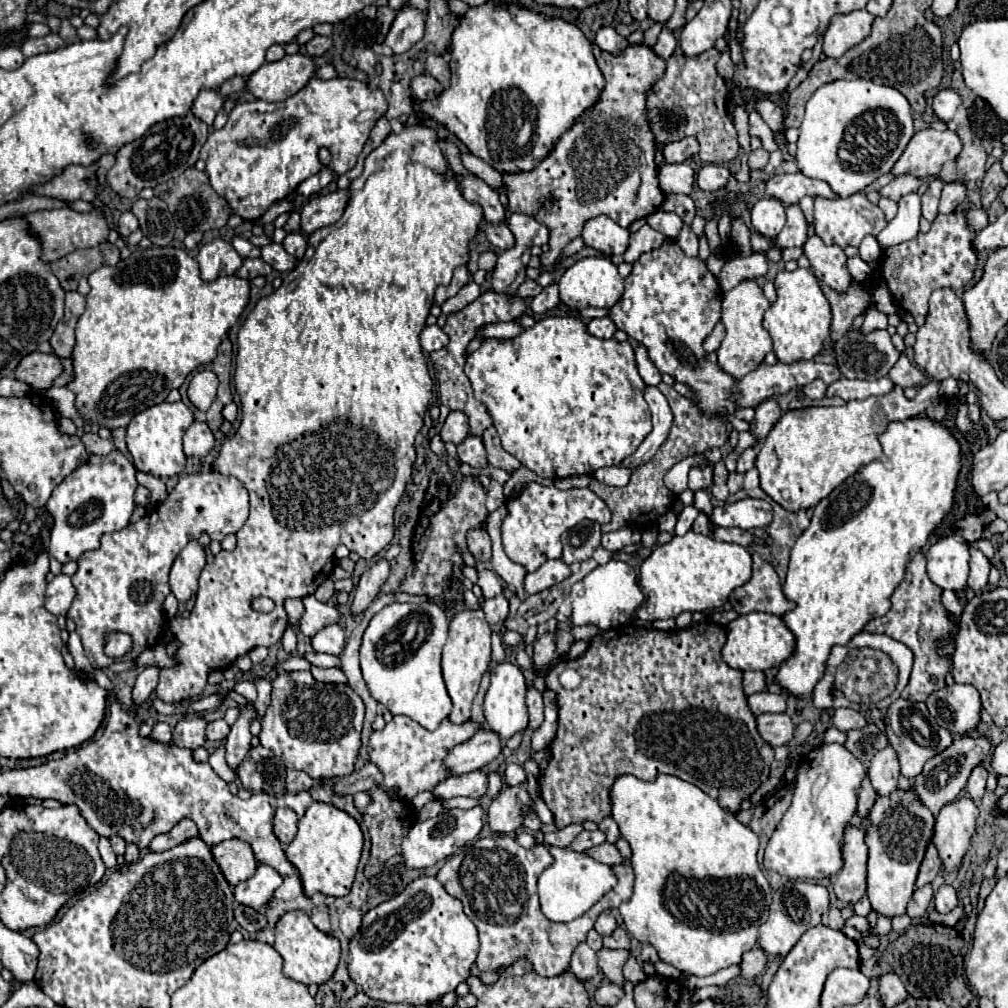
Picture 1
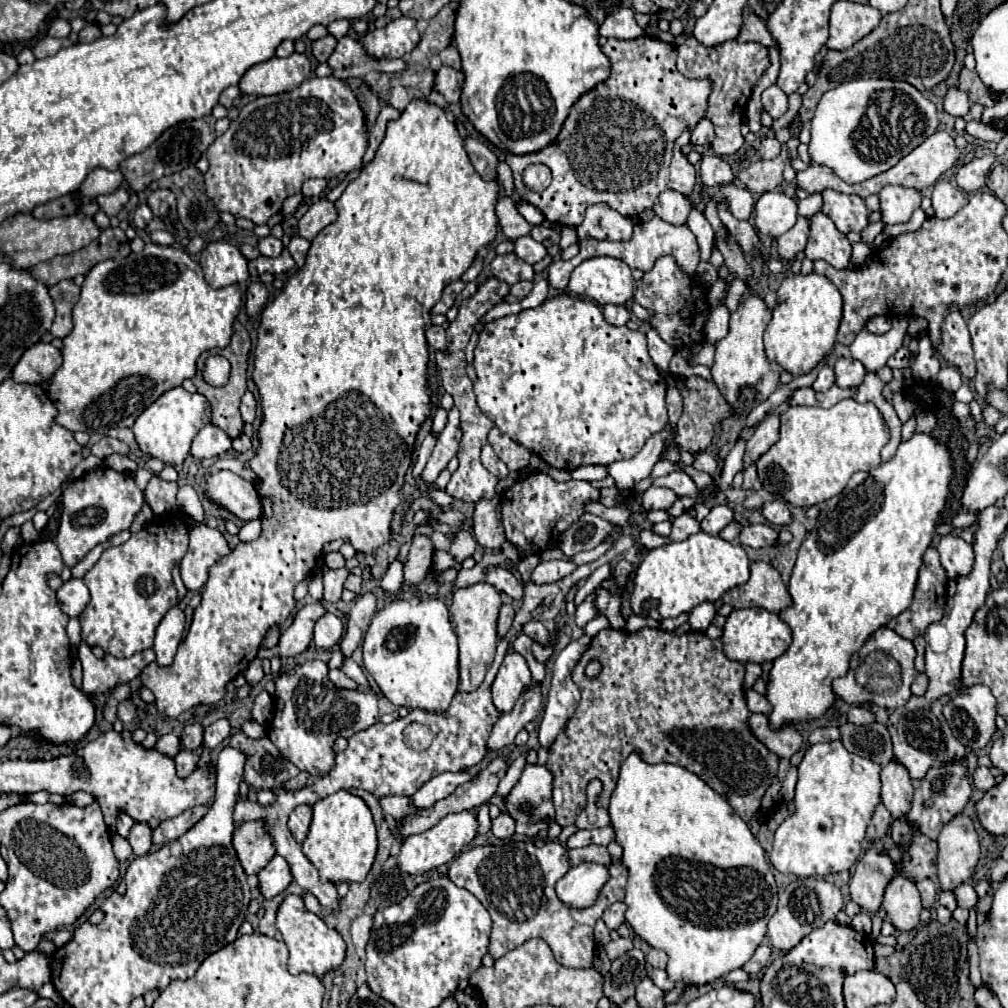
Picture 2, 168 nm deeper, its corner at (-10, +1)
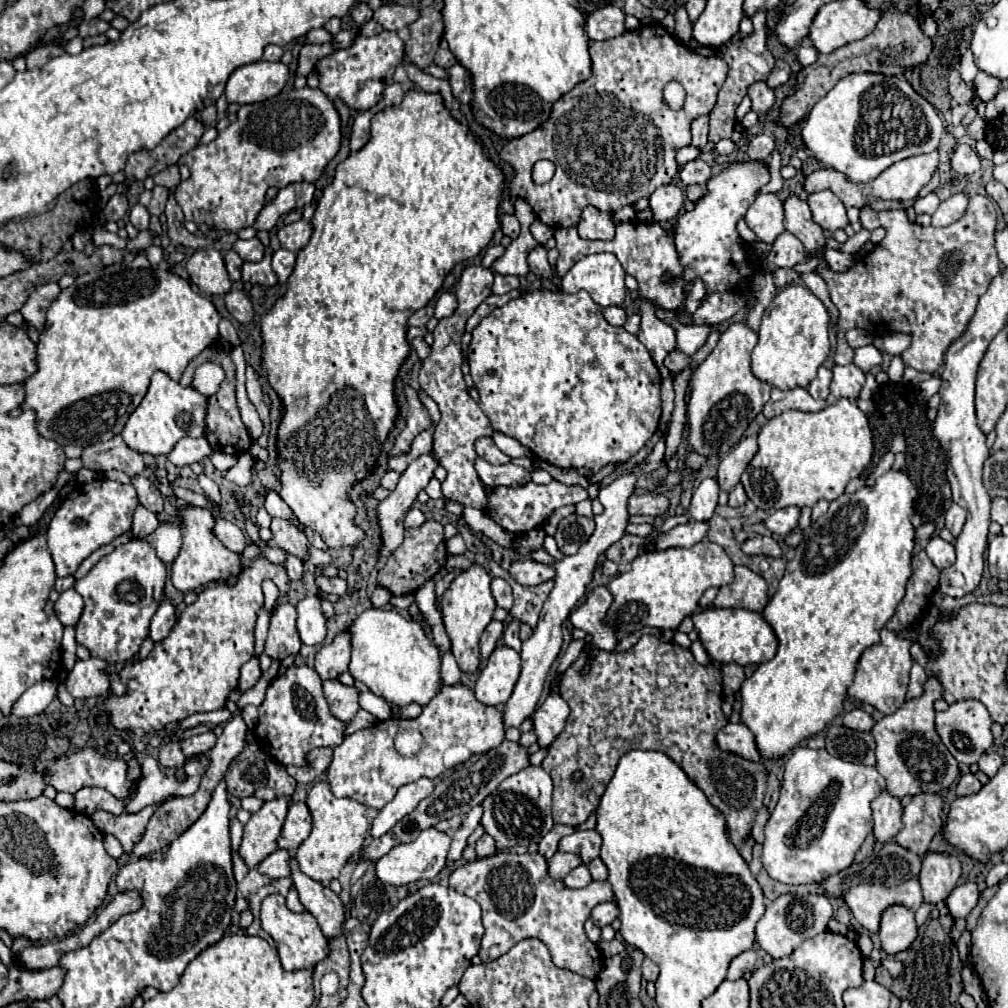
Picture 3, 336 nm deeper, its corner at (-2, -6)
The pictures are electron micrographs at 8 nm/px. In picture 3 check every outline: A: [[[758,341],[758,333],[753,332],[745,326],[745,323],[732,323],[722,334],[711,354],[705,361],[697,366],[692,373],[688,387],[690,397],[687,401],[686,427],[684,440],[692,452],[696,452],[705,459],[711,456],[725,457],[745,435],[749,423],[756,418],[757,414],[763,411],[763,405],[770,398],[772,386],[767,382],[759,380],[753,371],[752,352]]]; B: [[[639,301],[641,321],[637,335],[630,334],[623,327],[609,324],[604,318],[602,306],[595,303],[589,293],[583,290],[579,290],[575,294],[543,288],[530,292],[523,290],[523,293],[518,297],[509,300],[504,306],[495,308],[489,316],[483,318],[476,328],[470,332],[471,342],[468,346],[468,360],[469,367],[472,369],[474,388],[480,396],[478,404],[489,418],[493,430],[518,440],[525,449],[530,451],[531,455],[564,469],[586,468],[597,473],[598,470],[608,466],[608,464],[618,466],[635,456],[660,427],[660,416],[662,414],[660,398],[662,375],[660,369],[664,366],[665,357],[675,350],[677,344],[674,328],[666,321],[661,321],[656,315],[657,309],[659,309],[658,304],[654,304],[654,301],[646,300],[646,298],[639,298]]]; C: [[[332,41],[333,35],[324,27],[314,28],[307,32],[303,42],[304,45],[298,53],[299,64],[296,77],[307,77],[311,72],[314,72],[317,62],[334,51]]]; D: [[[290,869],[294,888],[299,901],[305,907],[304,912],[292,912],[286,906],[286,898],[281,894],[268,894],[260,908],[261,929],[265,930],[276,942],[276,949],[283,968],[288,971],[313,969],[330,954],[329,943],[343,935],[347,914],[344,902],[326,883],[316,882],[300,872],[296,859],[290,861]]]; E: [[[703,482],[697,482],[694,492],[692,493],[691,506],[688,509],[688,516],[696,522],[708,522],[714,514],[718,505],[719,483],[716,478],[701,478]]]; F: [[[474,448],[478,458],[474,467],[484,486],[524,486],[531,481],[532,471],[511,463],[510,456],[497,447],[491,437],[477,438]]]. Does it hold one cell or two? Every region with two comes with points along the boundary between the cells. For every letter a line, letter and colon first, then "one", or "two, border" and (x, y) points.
A: one
B: two, border (637, 335), (636, 337), (646, 348), (653, 363), (659, 369)
C: two, border (304, 42), (318, 43), (331, 43)
D: two, border (305, 911), (316, 920), (320, 932), (329, 941)
E: one
F: two, border (478, 457), (483, 457), (495, 464), (510, 462)

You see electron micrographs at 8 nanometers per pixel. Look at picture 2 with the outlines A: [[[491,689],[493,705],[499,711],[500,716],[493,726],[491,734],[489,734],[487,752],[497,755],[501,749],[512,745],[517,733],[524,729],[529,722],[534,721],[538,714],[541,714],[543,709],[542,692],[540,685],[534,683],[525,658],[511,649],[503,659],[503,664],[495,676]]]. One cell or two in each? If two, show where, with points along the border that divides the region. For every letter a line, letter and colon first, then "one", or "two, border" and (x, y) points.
A: two, border (533, 681), (514, 703), (514, 707), (509, 712), (500, 714)

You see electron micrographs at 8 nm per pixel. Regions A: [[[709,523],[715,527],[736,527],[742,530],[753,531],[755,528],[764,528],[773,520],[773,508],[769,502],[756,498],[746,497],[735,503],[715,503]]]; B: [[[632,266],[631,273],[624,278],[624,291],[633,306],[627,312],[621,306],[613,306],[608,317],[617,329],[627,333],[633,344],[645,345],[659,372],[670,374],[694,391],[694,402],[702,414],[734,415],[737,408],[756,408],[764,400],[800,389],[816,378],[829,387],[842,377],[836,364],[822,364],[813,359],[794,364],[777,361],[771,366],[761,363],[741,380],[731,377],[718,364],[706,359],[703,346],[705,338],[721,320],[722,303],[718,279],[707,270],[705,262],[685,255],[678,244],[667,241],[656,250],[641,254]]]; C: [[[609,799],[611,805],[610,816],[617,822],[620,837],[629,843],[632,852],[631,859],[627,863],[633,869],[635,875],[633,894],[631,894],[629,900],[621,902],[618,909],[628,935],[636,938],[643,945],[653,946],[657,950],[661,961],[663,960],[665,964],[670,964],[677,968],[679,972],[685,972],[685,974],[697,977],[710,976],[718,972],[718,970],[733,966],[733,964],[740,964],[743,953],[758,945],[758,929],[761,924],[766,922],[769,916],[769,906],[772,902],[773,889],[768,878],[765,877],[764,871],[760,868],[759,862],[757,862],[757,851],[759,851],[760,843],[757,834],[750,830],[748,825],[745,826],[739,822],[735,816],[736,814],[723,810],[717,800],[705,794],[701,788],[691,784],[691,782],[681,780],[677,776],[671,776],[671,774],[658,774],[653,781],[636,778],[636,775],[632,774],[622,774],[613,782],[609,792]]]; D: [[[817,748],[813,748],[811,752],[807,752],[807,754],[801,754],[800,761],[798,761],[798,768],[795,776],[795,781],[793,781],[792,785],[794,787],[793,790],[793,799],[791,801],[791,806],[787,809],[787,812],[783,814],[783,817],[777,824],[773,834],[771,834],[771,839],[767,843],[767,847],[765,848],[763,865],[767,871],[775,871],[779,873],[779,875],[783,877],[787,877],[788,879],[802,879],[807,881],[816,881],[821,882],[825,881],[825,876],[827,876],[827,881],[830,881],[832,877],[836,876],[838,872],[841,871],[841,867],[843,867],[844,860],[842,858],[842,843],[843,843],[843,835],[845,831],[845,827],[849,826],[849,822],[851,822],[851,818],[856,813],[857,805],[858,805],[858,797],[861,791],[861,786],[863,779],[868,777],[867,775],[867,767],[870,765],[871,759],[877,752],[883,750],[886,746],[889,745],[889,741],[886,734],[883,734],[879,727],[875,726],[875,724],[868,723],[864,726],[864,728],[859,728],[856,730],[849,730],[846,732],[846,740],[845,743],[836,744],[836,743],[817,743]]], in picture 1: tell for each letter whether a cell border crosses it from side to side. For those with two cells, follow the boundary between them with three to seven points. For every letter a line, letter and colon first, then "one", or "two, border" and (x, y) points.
A: one
B: one
C: one
D: two, border (842, 745), (855, 756), (866, 768)

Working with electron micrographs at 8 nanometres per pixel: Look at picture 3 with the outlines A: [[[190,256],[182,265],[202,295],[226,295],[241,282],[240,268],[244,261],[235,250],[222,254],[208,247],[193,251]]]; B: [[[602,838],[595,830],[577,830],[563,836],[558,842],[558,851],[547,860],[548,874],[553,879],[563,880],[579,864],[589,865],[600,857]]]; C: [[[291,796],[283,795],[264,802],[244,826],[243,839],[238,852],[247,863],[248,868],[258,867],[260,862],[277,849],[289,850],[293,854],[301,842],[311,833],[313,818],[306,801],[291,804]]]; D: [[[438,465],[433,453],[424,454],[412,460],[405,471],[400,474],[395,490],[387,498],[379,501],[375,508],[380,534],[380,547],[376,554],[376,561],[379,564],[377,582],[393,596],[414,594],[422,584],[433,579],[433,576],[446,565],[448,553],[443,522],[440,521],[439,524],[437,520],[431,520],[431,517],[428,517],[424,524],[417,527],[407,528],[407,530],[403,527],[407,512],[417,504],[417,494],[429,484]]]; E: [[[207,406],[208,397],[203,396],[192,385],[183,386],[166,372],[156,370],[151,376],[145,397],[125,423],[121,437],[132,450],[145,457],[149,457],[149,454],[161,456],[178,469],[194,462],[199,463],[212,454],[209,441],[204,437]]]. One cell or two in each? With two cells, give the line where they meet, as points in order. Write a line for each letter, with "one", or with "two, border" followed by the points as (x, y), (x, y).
A: two, border (223, 254), (224, 267), (228, 278), (234, 284)
B: two, border (558, 851), (575, 853), (582, 862)
C: two, border (292, 804), (286, 811), (284, 822), (276, 839), (278, 848)
D: two, border (404, 529), (402, 541), (379, 564)
E: two, border (203, 436), (191, 437), (185, 435), (174, 444), (164, 458)

